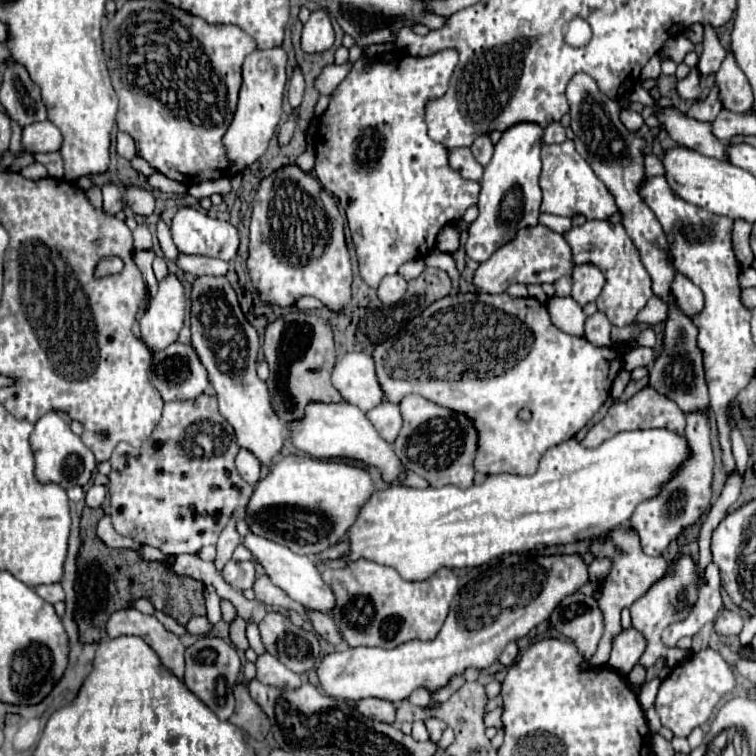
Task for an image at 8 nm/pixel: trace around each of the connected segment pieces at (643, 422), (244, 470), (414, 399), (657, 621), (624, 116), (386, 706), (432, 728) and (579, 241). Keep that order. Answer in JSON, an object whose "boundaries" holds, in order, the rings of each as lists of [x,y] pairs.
{"boundaries":[[[[650,386],[642,388],[640,392],[636,392],[630,400],[626,402],[618,402],[614,404],[608,414],[598,422],[594,424],[586,438],[580,442],[582,446],[586,448],[596,448],[600,446],[604,440],[608,440],[610,436],[622,432],[622,430],[644,430],[644,428],[666,428],[670,432],[676,432],[676,434],[684,434],[684,426],[686,426],[686,418],[682,414],[682,410],[678,410],[678,406],[674,406],[674,402],[670,402],[668,398],[662,398],[662,394],[658,394],[656,390],[652,390]]],[[[240,448],[238,456],[236,456],[236,468],[240,472],[240,476],[248,482],[248,484],[256,484],[260,480],[260,460],[246,448]]],[[[408,394],[398,404],[402,414],[402,430],[394,442],[394,452],[398,454],[400,462],[424,476],[430,486],[458,486],[468,488],[474,480],[474,454],[478,448],[478,432],[474,430],[472,422],[464,414],[454,414],[452,410],[446,410],[418,394]]],[[[684,556],[672,574],[668,574],[666,578],[662,578],[660,582],[656,582],[640,600],[636,600],[632,606],[630,606],[630,614],[632,614],[632,626],[646,638],[646,650],[644,654],[640,656],[640,664],[644,668],[650,668],[654,666],[654,662],[658,658],[666,658],[668,662],[668,648],[662,644],[660,640],[660,634],[662,630],[672,624],[672,622],[678,622],[678,620],[684,620],[690,612],[690,608],[694,606],[698,598],[698,570],[696,570],[696,564]]],[[[622,110],[620,112],[620,120],[622,120],[622,124],[630,130],[630,132],[636,132],[636,130],[640,130],[640,126],[644,124],[644,120],[642,120],[642,116],[638,114],[638,112],[634,112],[634,110]]],[[[364,698],[364,700],[358,700],[356,702],[356,710],[372,720],[378,720],[378,722],[388,722],[392,724],[394,722],[394,704],[388,702],[388,700],[380,700],[380,698]]],[[[430,716],[430,718],[424,720],[424,724],[426,724],[426,728],[428,728],[430,738],[432,738],[434,742],[438,742],[440,736],[442,736],[442,732],[446,730],[446,722],[440,720],[440,718],[432,718],[432,716]]],[[[588,220],[582,226],[572,226],[562,234],[572,250],[572,264],[594,264],[602,270],[606,284],[602,288],[600,300],[596,300],[598,310],[606,314],[606,318],[614,326],[628,326],[634,322],[634,316],[644,308],[644,304],[652,298],[650,276],[640,262],[638,250],[628,238],[622,224],[610,224],[606,220]]]]}

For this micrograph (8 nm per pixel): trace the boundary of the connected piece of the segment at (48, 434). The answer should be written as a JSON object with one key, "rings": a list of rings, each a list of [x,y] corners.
{"rings":[[[48,412],[36,422],[34,432],[30,434],[30,448],[32,448],[34,460],[36,460],[34,476],[42,484],[54,482],[54,484],[62,486],[64,490],[68,490],[70,486],[76,486],[76,484],[84,486],[96,468],[94,454],[84,446],[80,436],[76,436],[70,430],[70,426],[56,412]]]}

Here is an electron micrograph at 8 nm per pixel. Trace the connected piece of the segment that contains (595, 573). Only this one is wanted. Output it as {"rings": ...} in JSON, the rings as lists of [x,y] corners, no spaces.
{"rings":[[[602,558],[602,560],[594,560],[588,564],[588,578],[592,584],[600,584],[606,574],[610,570],[610,560],[608,558]]]}

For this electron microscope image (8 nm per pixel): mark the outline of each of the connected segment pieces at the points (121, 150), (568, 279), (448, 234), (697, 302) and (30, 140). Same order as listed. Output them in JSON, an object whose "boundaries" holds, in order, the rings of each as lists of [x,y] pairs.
{"boundaries":[[[[118,132],[118,138],[116,138],[116,152],[126,158],[126,160],[132,160],[136,156],[136,148],[134,148],[134,140],[128,136],[128,134],[122,134]]],[[[562,276],[558,278],[554,284],[556,288],[556,296],[570,296],[570,286],[572,286],[572,276]]],[[[446,226],[446,228],[438,234],[436,248],[440,248],[442,252],[456,252],[458,246],[460,246],[458,234],[454,234],[454,230],[450,230],[450,226]]],[[[676,274],[672,290],[674,290],[674,298],[676,298],[676,302],[678,302],[682,312],[686,312],[688,316],[696,316],[696,314],[702,312],[702,308],[704,308],[704,294],[684,274]]],[[[44,120],[44,122],[34,122],[30,126],[22,128],[22,146],[28,152],[58,152],[62,144],[60,130]]]]}

